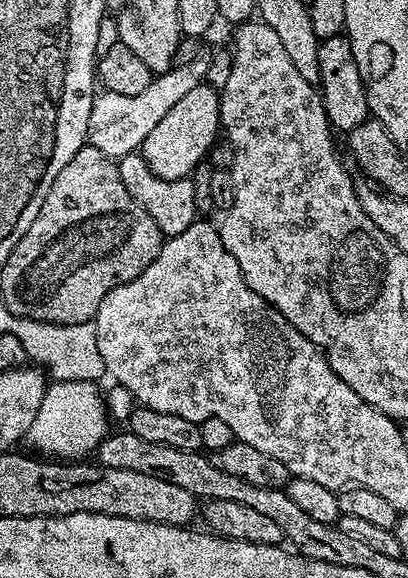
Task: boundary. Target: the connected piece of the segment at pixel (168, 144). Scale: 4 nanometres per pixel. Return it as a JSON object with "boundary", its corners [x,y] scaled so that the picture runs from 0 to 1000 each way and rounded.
{"boundary":[[[502,144],[471,151],[451,171],[439,171],[431,185],[363,227],[363,240],[353,240],[346,266],[363,287],[392,310],[441,310],[466,306],[473,292],[493,279],[507,277],[527,244],[539,237],[544,182],[537,156]]]}

